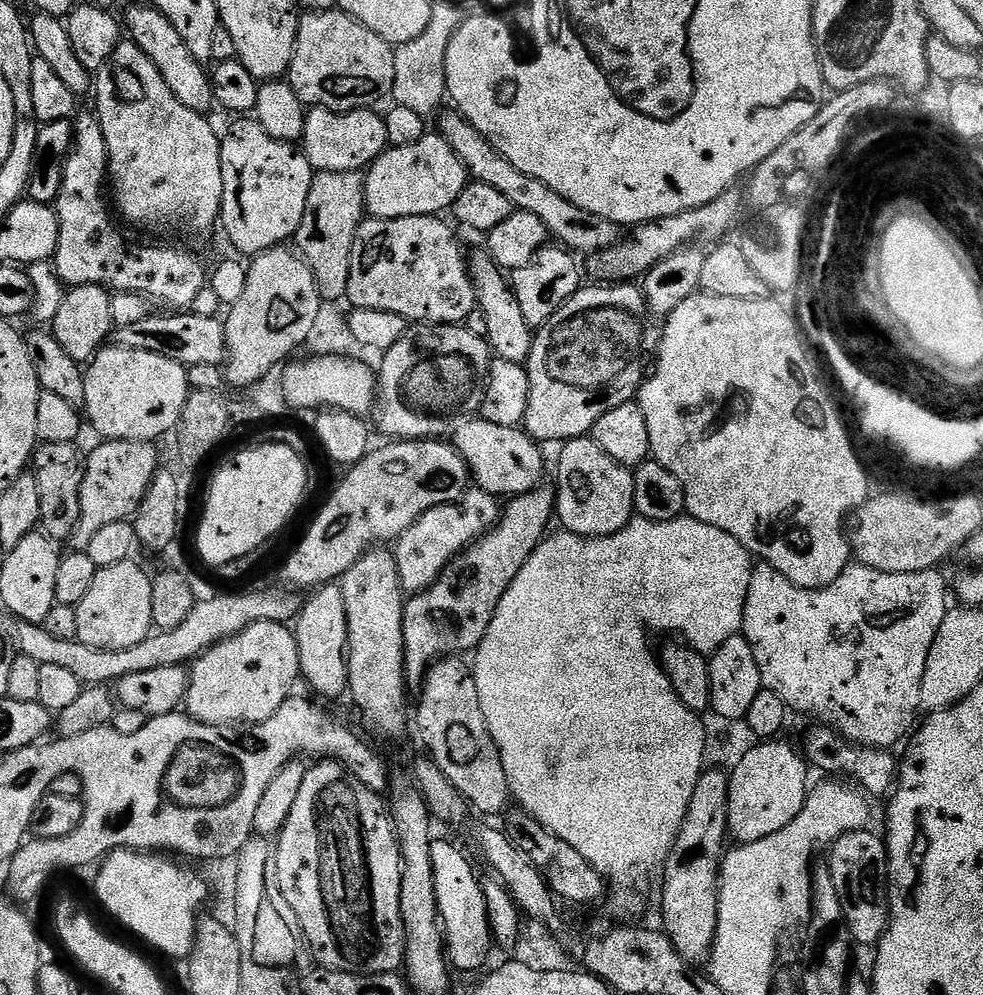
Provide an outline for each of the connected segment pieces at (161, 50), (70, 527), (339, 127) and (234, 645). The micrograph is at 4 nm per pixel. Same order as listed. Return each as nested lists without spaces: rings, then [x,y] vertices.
[[[140,2],[122,16],[122,24],[130,40],[137,44],[142,53],[146,54],[146,57],[150,58],[150,61],[158,68],[158,73],[170,86],[170,91],[175,98],[178,98],[178,102],[182,102],[182,105],[201,114],[208,114],[208,111],[214,108],[212,81],[205,65],[195,60],[190,50],[186,50],[186,42],[182,42],[178,30],[170,26],[168,19],[158,9],[150,8],[147,3]]]
[[[73,442],[41,443],[30,461],[38,482],[38,502],[42,505],[39,527],[53,542],[71,541],[80,517],[80,495],[86,463],[85,453],[76,449]]]
[[[329,108],[307,109],[302,151],[316,172],[360,172],[367,169],[389,147],[383,115],[372,108],[335,112]]]
[[[267,620],[249,624],[246,630],[235,633],[230,640],[221,640],[201,656],[195,657],[188,674],[186,712],[203,724],[221,726],[247,726],[260,724],[277,712],[284,701],[293,695],[292,687],[301,679],[298,646],[293,629],[288,624],[275,624]]]

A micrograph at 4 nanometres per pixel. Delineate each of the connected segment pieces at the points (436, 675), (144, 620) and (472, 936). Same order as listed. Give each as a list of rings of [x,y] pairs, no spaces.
[[[459,655],[446,656],[428,669],[424,687],[418,692],[420,705],[416,708],[416,716],[414,712],[414,728],[420,731],[428,747],[425,748],[427,755],[431,756],[469,805],[475,811],[477,808],[488,816],[499,817],[510,808],[506,770],[502,770],[498,746],[486,726],[478,686],[472,677],[469,661],[464,660],[467,659]]]
[[[135,559],[118,562],[118,566],[106,566],[96,569],[94,582],[86,593],[86,598],[75,607],[78,614],[78,634],[76,639],[81,640],[88,648],[102,650],[126,650],[130,646],[145,640],[153,631],[150,602],[152,601],[152,576],[144,573],[136,565]]]
[[[433,839],[430,846],[430,862],[434,866],[434,894],[440,911],[440,923],[444,930],[446,959],[453,969],[472,972],[488,960],[494,949],[492,927],[488,925],[488,911],[484,901],[481,881],[460,848],[448,840]]]

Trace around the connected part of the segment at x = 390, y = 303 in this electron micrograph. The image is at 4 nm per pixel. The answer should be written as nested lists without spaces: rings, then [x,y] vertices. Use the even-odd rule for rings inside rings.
[[[440,216],[365,219],[364,223],[358,226],[350,254],[347,303],[350,302],[352,308],[386,310],[386,314],[398,314],[409,322],[463,325],[478,306],[476,287],[472,285],[469,257],[466,252],[464,256],[464,248],[460,245],[459,238],[452,233],[453,225],[443,224],[442,221]]]

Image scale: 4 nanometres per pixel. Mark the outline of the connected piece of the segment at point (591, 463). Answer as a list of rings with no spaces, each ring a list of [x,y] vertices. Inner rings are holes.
[[[588,436],[569,440],[556,460],[555,519],[559,527],[576,536],[609,536],[618,534],[634,518],[633,469],[622,466]]]

